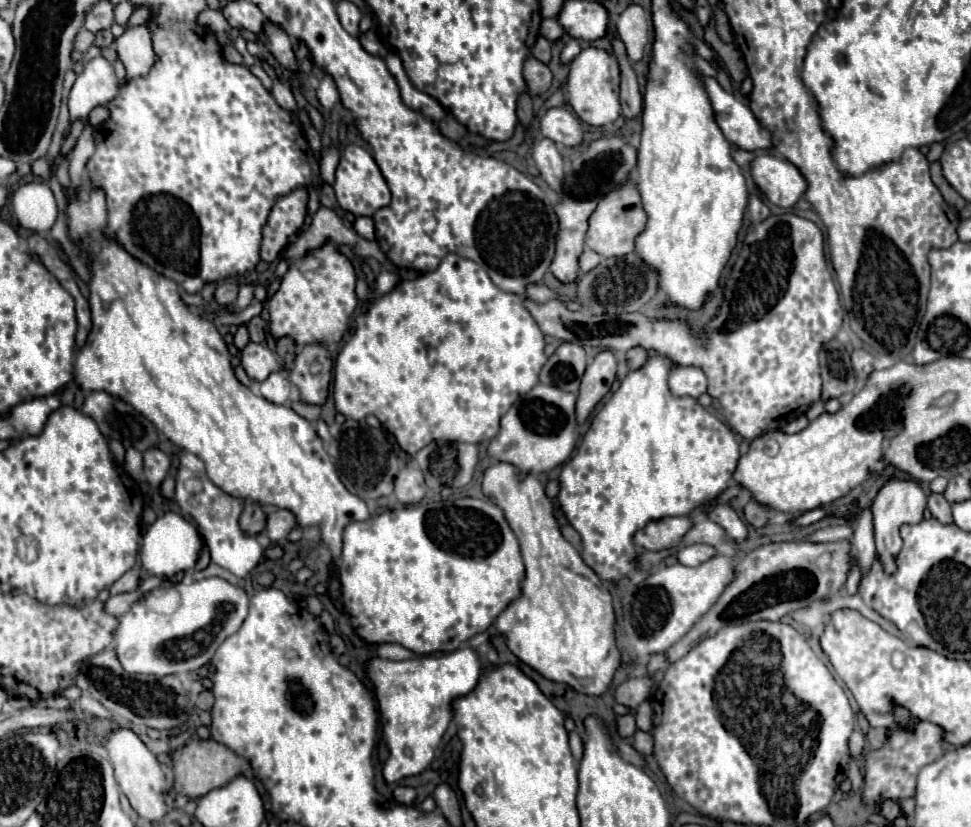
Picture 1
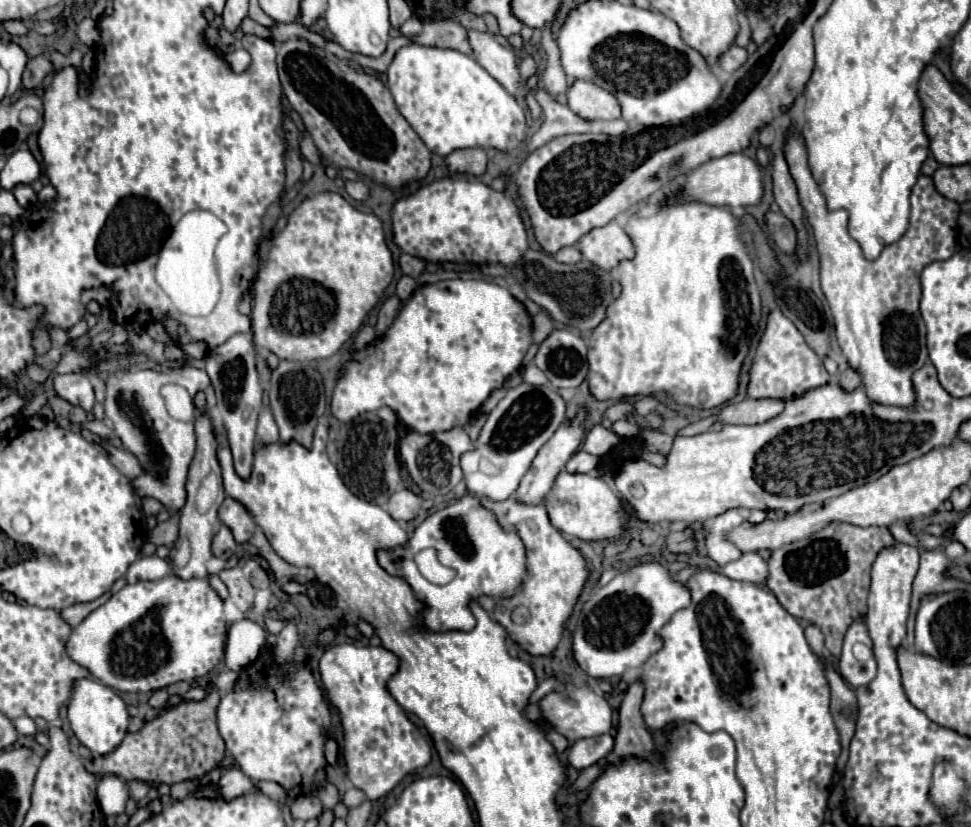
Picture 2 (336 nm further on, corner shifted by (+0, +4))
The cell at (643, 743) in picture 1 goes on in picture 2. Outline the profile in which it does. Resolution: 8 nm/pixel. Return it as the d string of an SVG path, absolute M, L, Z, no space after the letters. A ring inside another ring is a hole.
M602 734L596 738L582 738L582 740L576 740L574 746L570 748L568 762L570 766L584 770L596 764L600 758L604 758L612 748L614 748L614 738L610 734Z

